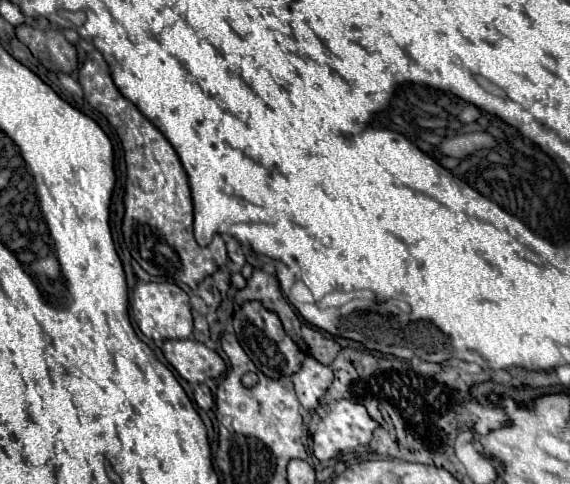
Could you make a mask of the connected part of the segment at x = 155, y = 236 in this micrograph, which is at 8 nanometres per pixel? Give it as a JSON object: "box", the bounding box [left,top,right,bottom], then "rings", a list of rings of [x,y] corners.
{"box":[78,49,214,289],"rings":[[[94,49],[86,55],[86,61],[78,71],[78,81],[84,89],[86,101],[110,121],[124,147],[128,179],[124,193],[122,235],[132,257],[146,273],[168,277],[176,283],[196,289],[198,283],[214,271],[204,257],[204,249],[194,241],[192,197],[188,177],[176,151],[164,139],[164,135],[138,111],[138,107],[118,91],[108,63],[100,51]]]}

